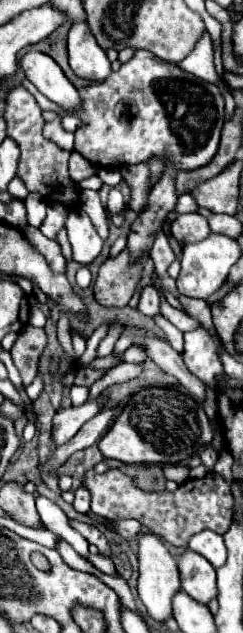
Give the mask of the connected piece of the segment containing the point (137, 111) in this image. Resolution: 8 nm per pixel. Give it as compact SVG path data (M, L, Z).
M137 50L131 60L125 62L107 80L79 88L81 110L61 110L61 106L41 96L39 90L29 80L23 80L23 86L35 96L41 110L53 110L59 116L77 116L83 120L83 126L75 132L75 152L79 152L95 166L101 164L109 168L119 168L127 164L139 164L143 160L149 160L151 156L159 156L163 160L167 150L167 154L173 158L179 170L195 170L199 166L205 166L217 152L221 128L225 122L223 114L225 102L215 84L209 84L187 74L179 70L175 64L165 62L155 54L149 54L147 50Z

